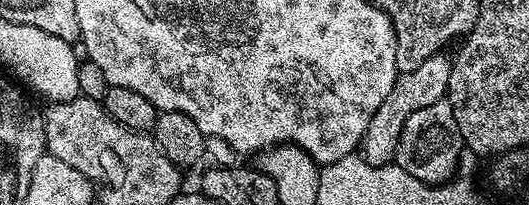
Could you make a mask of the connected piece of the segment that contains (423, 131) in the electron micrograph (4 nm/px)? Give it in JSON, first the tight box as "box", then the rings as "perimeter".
{"box":[395,98,463,185],"perimeter":[[[444,98],[407,117],[407,125],[403,125],[403,133],[399,137],[395,163],[419,181],[441,185],[454,178],[453,170],[461,159],[461,151],[463,152],[463,144],[459,125],[455,125],[453,106],[448,98]]]}

